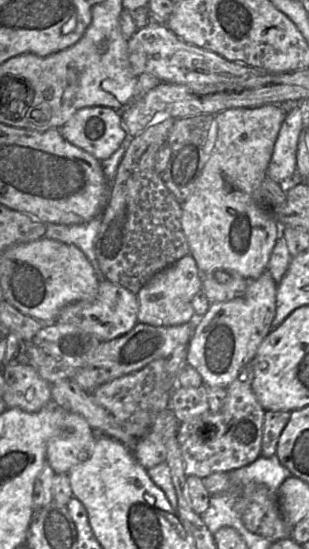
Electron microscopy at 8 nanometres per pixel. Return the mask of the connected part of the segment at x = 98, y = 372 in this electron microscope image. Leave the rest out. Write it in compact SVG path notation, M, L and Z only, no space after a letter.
M138 322L129 332L111 340L101 341L91 359L74 374L72 379L82 390L92 393L99 386L136 372L153 360L166 359L177 346L188 344L192 332L193 327L189 323L152 326Z

